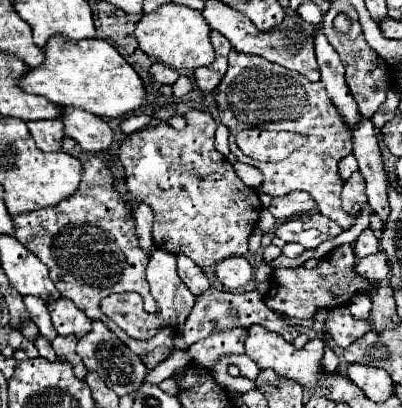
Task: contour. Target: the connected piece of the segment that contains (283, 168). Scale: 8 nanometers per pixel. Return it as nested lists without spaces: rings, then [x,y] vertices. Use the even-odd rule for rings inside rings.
[[[230,52],[228,72],[218,86],[218,114],[220,122],[230,130],[230,151],[238,160],[256,166],[264,174],[260,192],[270,196],[284,196],[294,190],[304,190],[312,194],[318,204],[320,214],[334,220],[342,230],[348,230],[356,224],[360,214],[348,214],[340,204],[340,192],[344,180],[338,176],[340,158],[352,152],[352,130],[344,122],[344,116],[336,110],[328,98],[324,84],[312,84],[302,74],[282,68],[268,62],[260,56]],[[244,128],[262,128],[262,130],[290,130],[308,136],[304,148],[298,148],[292,156],[278,163],[266,163],[246,158],[236,145],[236,134]]]

